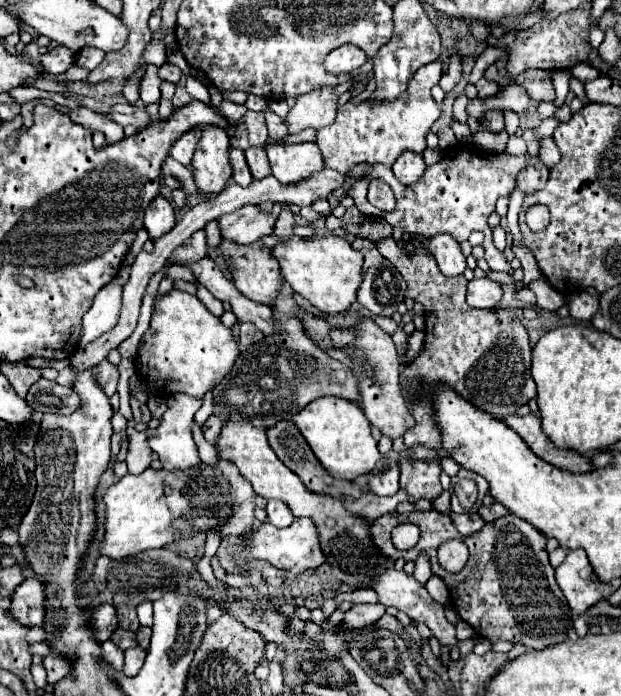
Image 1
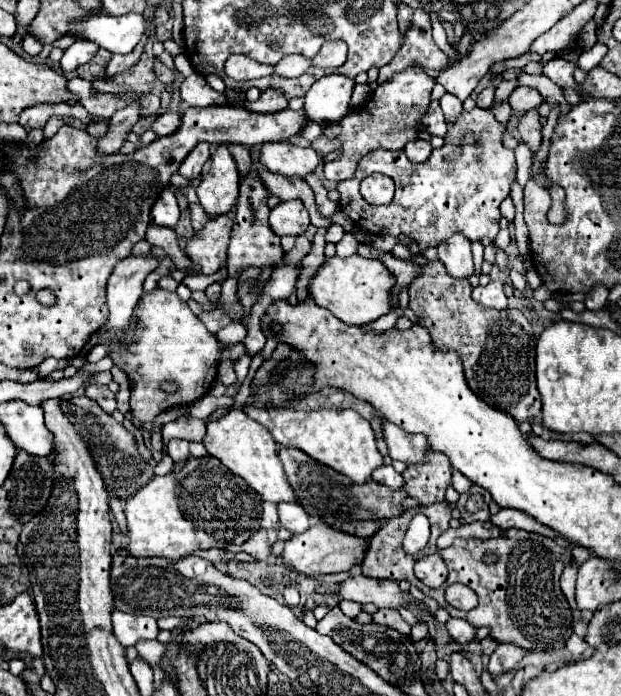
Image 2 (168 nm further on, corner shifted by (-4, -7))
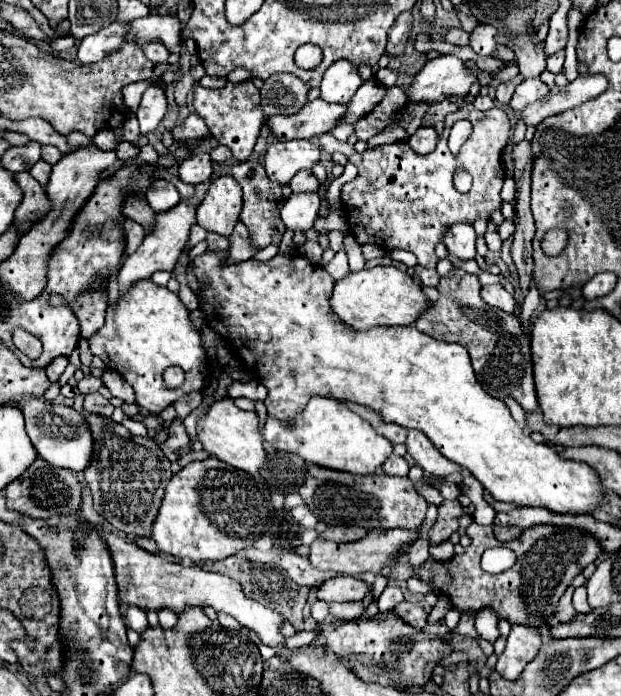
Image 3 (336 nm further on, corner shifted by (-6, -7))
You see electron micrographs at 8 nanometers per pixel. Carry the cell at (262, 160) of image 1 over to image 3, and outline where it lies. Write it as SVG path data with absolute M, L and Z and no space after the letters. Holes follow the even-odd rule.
M299 171L289 181L289 187L293 189L293 193L299 193L299 191L317 191L319 189L319 181L313 177L311 171Z

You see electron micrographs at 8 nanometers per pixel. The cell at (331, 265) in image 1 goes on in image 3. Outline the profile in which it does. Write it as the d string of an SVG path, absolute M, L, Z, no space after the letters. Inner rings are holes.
M371 267L361 271L351 271L343 279L335 281L329 305L333 313L353 329L371 329L377 325L413 325L415 319L429 307L421 285L397 269L397 267Z

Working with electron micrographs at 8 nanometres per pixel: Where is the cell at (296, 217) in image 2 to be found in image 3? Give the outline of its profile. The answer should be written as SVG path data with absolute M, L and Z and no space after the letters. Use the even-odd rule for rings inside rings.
M293 193L283 209L281 219L291 231L307 231L313 227L319 213L319 195L317 193Z

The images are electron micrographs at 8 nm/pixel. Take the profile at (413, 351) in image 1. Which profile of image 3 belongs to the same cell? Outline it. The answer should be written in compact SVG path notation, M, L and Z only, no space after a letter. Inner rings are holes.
M203 253L199 255L195 261L193 261L193 267L195 267L195 275L201 283L201 289L199 289L199 303L201 303L201 311L205 313L207 321L209 321L209 327L219 333L233 349L235 357L239 361L243 361L243 367L253 371L255 375L261 377L261 383L267 387L269 395L265 399L265 405L267 405L267 413L277 417L277 419L293 419L299 411L305 409L305 405L309 403L309 399L313 397L333 397L333 399L339 399L339 401L355 401L355 403L361 403L361 405L367 405L371 407L373 411L377 411L387 423L397 423L405 429L419 429L423 431L431 443L437 447L437 451L447 457L449 461L465 467L483 487L485 491L489 491L493 495L495 501L505 501L505 503L513 503L513 505L529 505L529 507L543 507L543 509L549 509L549 511L555 511L555 513L569 513L569 515L591 515L595 511L595 507L603 505L605 503L605 497L603 497L603 487L601 487L601 481L597 479L597 471L593 471L587 463L579 463L579 461L565 461L557 455L557 451L553 451L549 445L543 445L543 443L535 443L531 437L529 437L529 431L527 429L521 429L515 419L511 417L509 413L509 407L487 395L487 391L477 383L477 377L473 373L473 367L471 367L471 361L469 361L469 355L467 355L467 349L461 347L461 345L455 345L455 343L445 343L445 341L435 341L433 337L417 331L415 325L409 325L409 327L373 327L373 329L367 329L367 331L357 331L357 329L351 329L349 325L345 325L341 319L337 319L337 315L331 311L329 307L329 297L331 297L331 291L333 291L333 283L335 279L329 277L321 267L309 263L305 257L297 255L297 253L291 253L291 255L275 255L273 259L265 261L265 263L259 263L259 261L245 261L245 263L235 263L235 265L223 265L221 267L221 259L223 253Z

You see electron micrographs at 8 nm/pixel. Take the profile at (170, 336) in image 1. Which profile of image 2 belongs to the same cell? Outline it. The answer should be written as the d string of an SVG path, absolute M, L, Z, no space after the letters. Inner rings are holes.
M155 289L149 293L143 293L135 313L133 313L133 323L131 331L123 339L117 339L123 331L107 331L99 337L99 343L107 343L107 355L113 359L115 365L119 365L131 383L131 415L137 417L139 421L153 421L159 413L167 411L167 407L177 407L177 405L191 405L193 401L201 399L207 395L211 389L215 377L217 377L217 361L219 361L219 341L215 335L207 331L207 327L201 323L197 315L187 307L185 301L179 299L177 293L169 293L163 289ZM163 381L175 381L179 385L177 393L165 393L161 391Z

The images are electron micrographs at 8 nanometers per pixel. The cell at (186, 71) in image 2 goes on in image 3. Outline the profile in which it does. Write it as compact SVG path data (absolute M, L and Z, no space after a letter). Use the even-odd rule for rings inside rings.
M147 15L127 23L127 41L149 43L153 39L161 39L169 53L179 53L179 33L181 23L171 15Z

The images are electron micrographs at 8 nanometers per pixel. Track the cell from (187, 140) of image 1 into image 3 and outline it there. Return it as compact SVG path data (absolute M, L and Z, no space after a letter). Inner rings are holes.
M197 153L179 165L179 179L183 183L199 185L207 181L211 173L213 173L213 163L211 163L209 153Z

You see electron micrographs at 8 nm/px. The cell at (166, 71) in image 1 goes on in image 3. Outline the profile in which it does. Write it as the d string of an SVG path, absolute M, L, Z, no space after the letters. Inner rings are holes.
M161 41L145 43L143 51L145 51L145 57L147 57L149 61L157 63L157 65L159 65L159 63L167 63L167 59L169 59L169 51L165 49L165 45L163 45Z

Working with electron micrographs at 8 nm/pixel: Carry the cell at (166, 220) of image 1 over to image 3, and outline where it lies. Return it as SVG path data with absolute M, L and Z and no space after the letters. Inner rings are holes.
M157 179L153 181L151 189L147 191L147 203L153 207L155 213L165 213L173 209L181 201L175 185L167 179Z

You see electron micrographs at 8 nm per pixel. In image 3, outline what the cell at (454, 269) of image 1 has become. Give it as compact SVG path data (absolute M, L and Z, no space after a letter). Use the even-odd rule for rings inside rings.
M455 223L453 227L449 227L443 243L447 245L449 253L459 257L461 261L475 257L475 231L467 223Z

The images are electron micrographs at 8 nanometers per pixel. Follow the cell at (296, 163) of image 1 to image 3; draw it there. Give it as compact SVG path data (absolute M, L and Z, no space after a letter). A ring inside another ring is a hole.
M273 141L265 153L269 179L287 185L301 169L311 169L319 161L321 147L311 141Z

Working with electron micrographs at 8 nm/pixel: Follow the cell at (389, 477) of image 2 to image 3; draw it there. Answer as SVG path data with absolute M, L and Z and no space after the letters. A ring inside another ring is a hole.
M391 455L385 463L383 463L383 473L387 475L397 475L397 477L407 477L409 473L409 465L403 457L397 457L397 455Z

